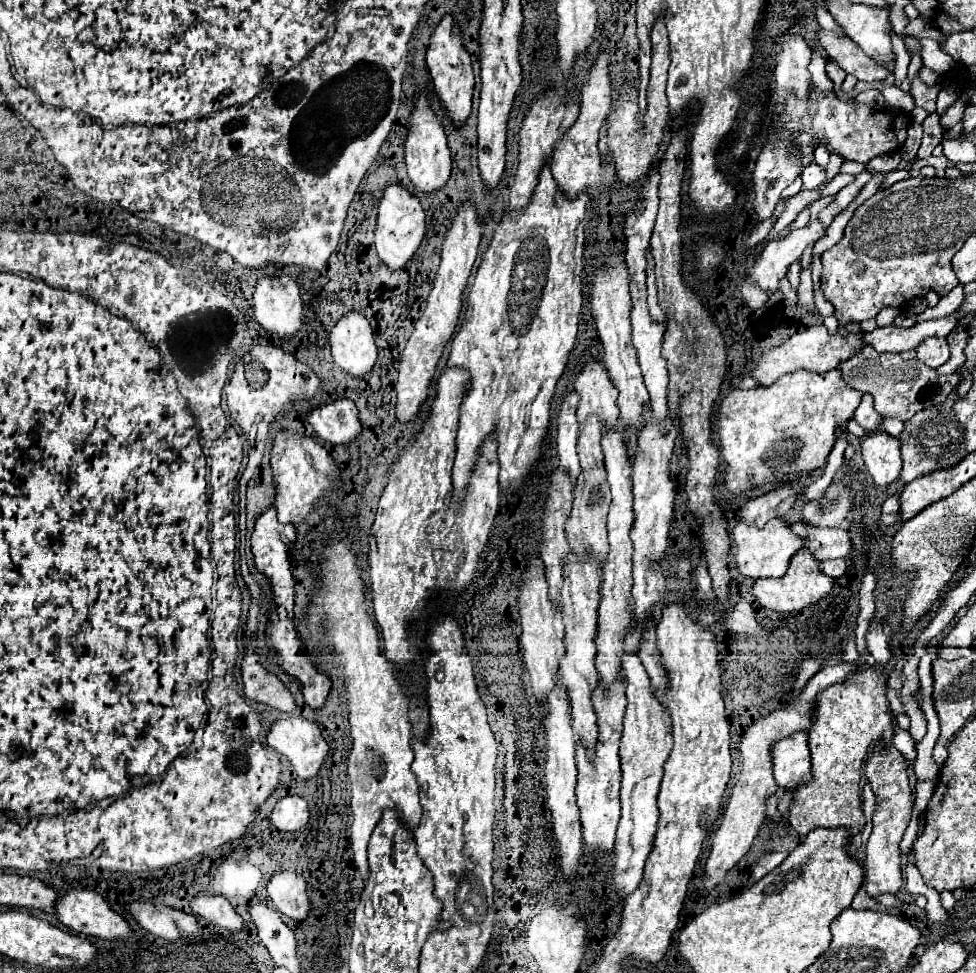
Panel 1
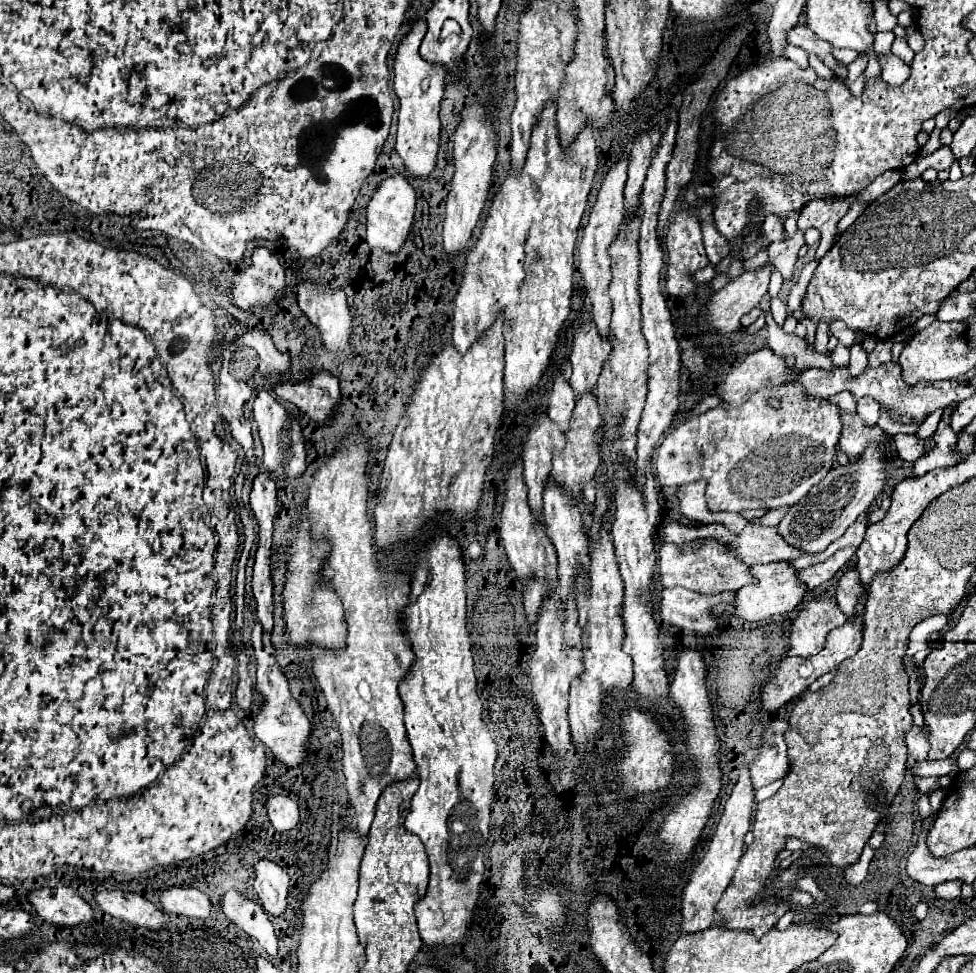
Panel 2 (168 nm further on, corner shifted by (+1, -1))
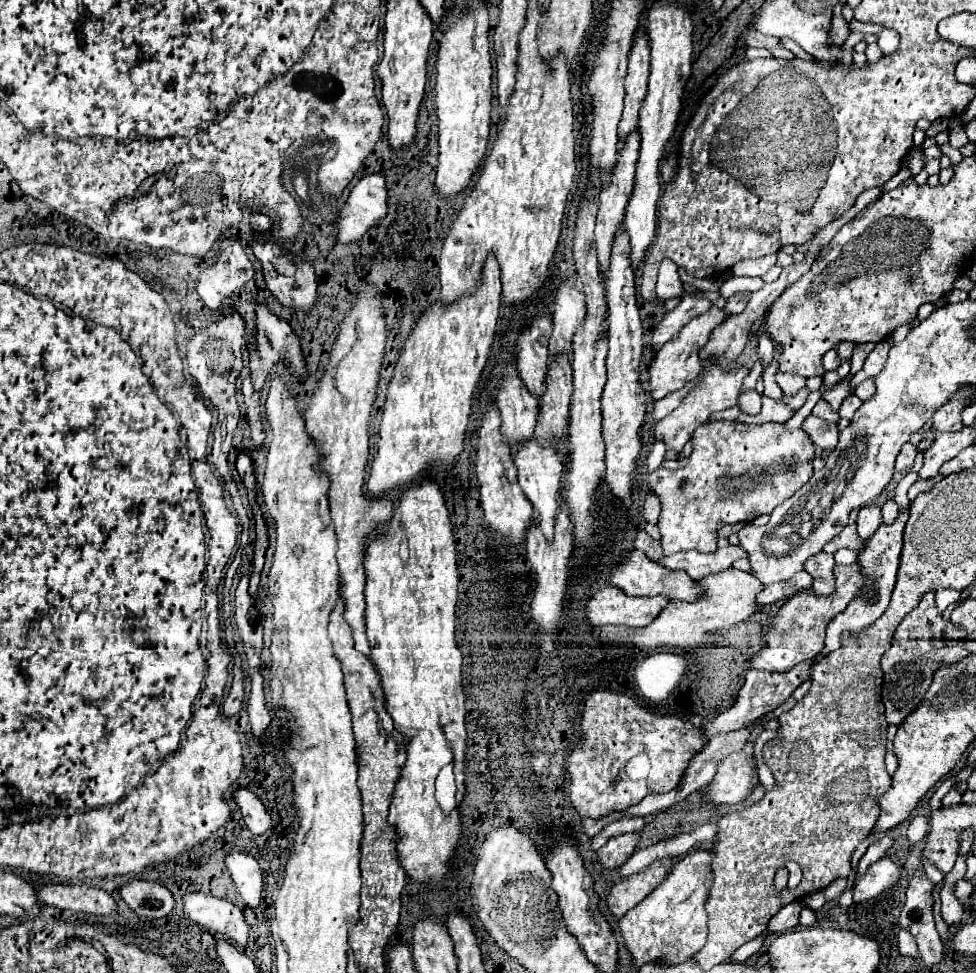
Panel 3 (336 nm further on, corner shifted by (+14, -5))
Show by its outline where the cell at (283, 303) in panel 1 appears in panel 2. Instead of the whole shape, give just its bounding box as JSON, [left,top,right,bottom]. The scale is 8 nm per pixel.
[230,247,284,311]

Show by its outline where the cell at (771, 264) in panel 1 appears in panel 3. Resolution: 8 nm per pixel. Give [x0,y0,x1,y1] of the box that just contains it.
[649,305,729,401]

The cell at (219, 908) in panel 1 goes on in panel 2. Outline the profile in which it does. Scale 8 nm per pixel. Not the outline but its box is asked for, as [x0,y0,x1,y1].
[160,887,212,919]

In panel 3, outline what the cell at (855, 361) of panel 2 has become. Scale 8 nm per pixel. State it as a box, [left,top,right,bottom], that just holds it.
[813,399,839,423]

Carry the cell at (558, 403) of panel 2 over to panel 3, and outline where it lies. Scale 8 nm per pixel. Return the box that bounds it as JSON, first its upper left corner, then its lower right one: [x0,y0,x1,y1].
[517,315,553,399]

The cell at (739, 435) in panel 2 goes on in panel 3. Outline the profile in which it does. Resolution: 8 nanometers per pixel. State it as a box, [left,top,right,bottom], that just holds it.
[649,421,815,555]

